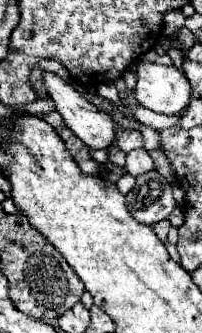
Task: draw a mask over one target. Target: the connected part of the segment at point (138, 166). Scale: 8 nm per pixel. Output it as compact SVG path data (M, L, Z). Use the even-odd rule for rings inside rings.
M134 149L132 153L126 155L126 165L124 167L126 167L126 171L130 175L138 177L138 175L142 175L146 171L152 171L154 163L152 163L152 159L150 159L146 149Z

